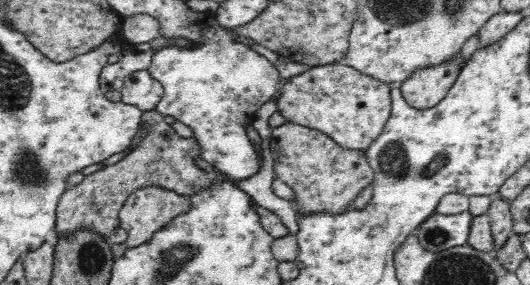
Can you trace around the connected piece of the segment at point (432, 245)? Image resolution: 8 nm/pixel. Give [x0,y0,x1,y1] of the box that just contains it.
[414,211,473,252]

